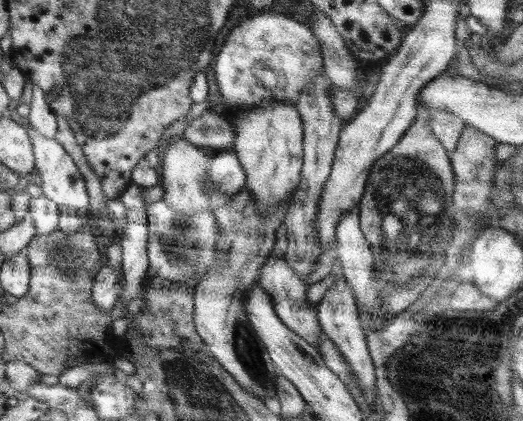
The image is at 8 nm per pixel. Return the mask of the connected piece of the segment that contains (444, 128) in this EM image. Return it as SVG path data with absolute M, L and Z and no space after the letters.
M434 111L429 114L429 129L432 134L442 143L448 154L454 152L460 135L466 126L460 117L446 111Z

